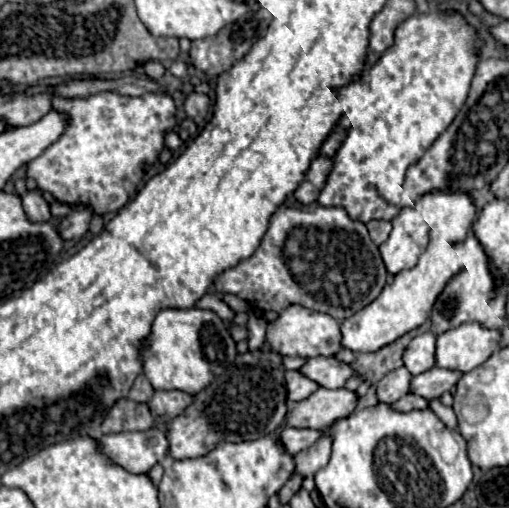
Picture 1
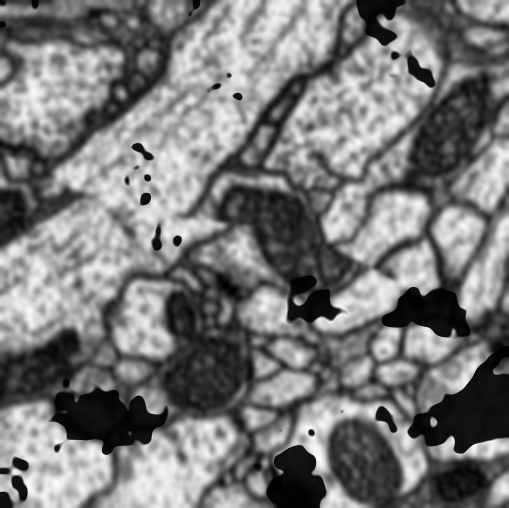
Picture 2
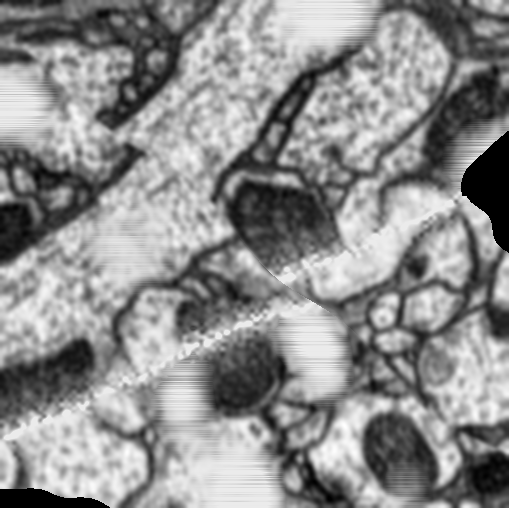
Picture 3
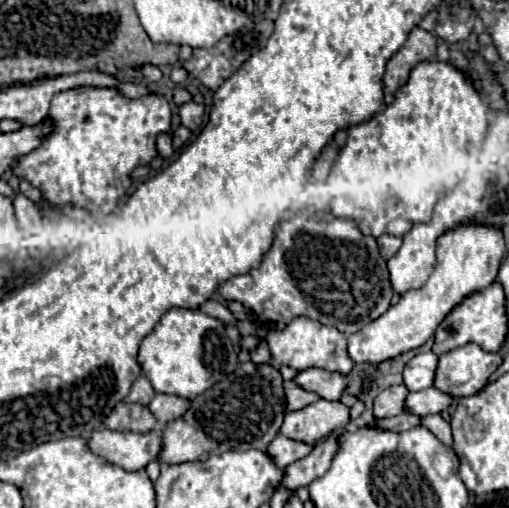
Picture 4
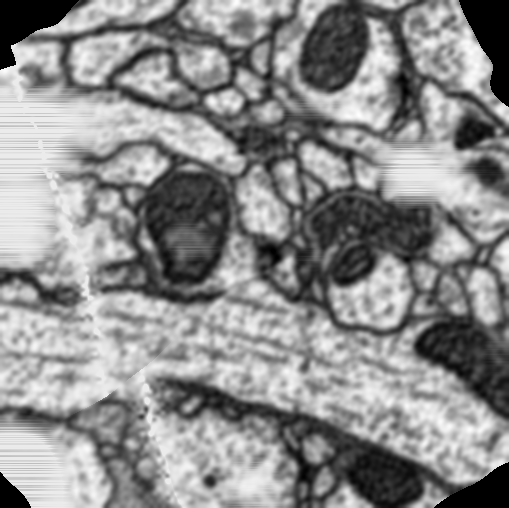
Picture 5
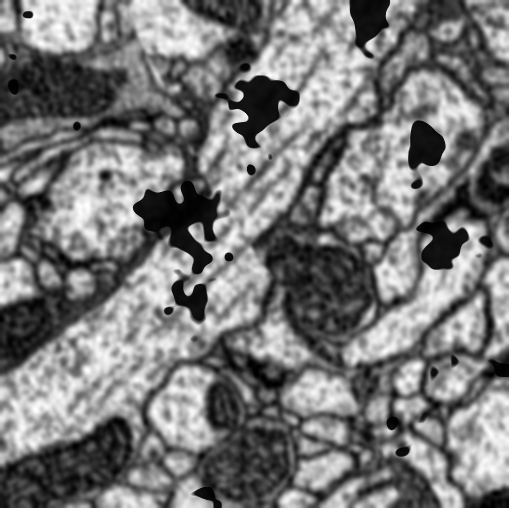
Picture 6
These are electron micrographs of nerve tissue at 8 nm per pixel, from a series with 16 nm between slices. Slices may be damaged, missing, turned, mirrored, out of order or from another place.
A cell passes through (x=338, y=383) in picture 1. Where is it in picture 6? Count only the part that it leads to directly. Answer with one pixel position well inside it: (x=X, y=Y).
(x=325, y=428)

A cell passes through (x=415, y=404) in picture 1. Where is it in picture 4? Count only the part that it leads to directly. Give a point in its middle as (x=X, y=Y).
(x=400, y=424)

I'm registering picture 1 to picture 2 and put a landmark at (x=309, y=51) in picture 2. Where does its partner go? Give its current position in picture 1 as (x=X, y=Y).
(x=339, y=61)

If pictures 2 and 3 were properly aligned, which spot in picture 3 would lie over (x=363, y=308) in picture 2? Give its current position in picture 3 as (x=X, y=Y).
(x=361, y=274)

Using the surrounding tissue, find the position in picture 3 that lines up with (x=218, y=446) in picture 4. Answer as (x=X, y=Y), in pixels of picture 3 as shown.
(x=215, y=410)

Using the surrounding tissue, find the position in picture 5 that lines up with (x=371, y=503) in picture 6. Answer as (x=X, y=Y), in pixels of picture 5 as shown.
(x=331, y=108)

